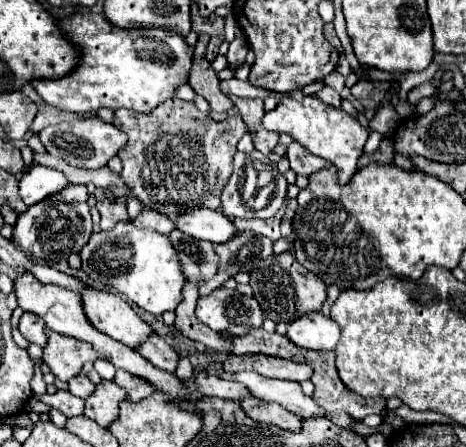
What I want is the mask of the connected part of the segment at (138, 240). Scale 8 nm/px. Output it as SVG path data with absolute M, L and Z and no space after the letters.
M114 227L112 231L98 231L92 233L88 245L80 251L82 255L82 271L86 273L86 283L96 287L96 289L114 289L122 295L126 295L132 303L136 303L140 309L152 313L152 315L162 315L164 311L174 311L178 303L182 301L182 287L186 283L186 277L180 269L180 259L176 249L172 247L170 239L166 235L160 235L152 229L138 229L130 227L130 231L122 231L122 227Z

